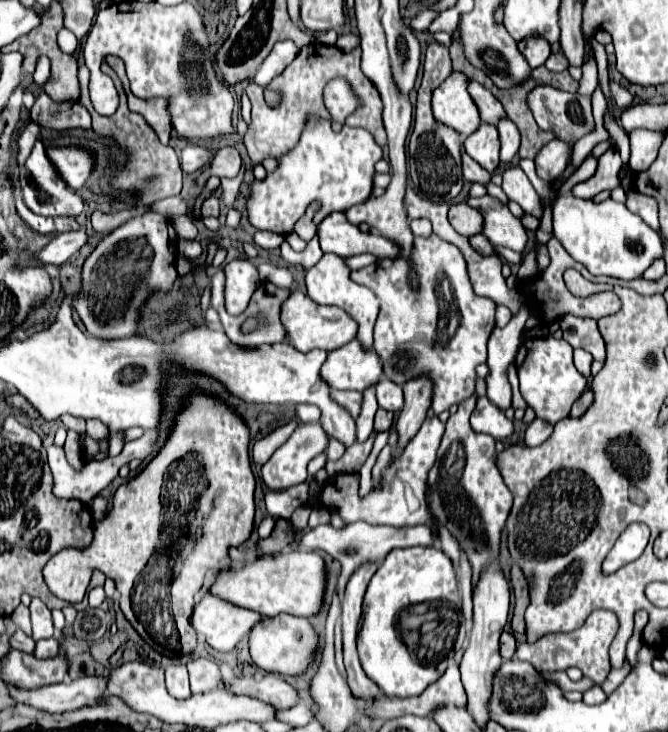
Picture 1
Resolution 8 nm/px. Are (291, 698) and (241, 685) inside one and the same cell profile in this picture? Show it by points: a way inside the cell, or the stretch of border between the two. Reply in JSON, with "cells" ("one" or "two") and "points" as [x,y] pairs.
{"cells":"one","points":[[266,689]]}

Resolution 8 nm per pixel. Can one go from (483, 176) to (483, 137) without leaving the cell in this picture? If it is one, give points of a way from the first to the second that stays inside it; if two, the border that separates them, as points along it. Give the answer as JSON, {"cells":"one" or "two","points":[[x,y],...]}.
{"cells":"two","points":[[463,148],[483,169],[491,173]]}

